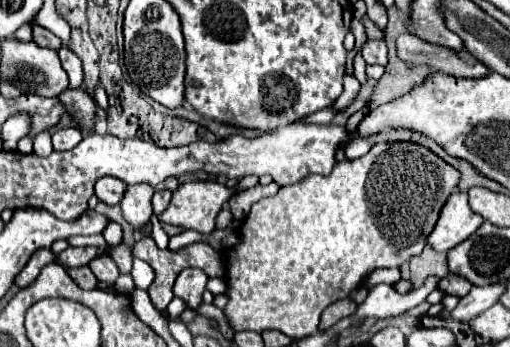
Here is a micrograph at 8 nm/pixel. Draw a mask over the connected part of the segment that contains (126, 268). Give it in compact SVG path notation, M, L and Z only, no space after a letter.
M125 244L115 246L115 250L111 252L111 256L113 256L113 260L117 262L121 274L129 274L129 272L131 272L131 260L133 260L133 256L129 254L129 248L127 248Z

